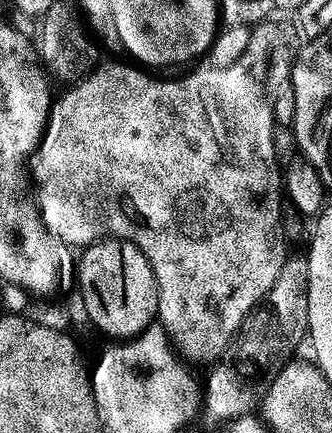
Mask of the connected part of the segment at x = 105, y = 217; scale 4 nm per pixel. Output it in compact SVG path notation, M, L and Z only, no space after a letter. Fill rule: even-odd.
M263 22L251 28L249 46L245 46L245 54L233 62L233 66L213 68L204 66L200 72L191 72L180 80L154 80L146 76L138 67L130 68L127 64L107 64L96 67L71 88L63 96L63 112L67 121L63 124L63 132L55 132L52 136L44 135L41 144L51 148L51 184L43 184L39 188L39 204L37 213L49 234L56 236L62 244L68 246L86 246L96 240L114 238L132 240L145 254L149 266L155 275L159 291L158 323L167 332L167 339L188 361L211 360L219 356L236 339L236 333L242 322L253 309L266 297L280 274L282 264L289 257L289 248L282 236L282 206L285 203L284 173L279 170L275 161L275 132L272 99L268 95L267 83L269 72L281 59L290 59L293 48L287 45L283 32L274 28L271 22Z

